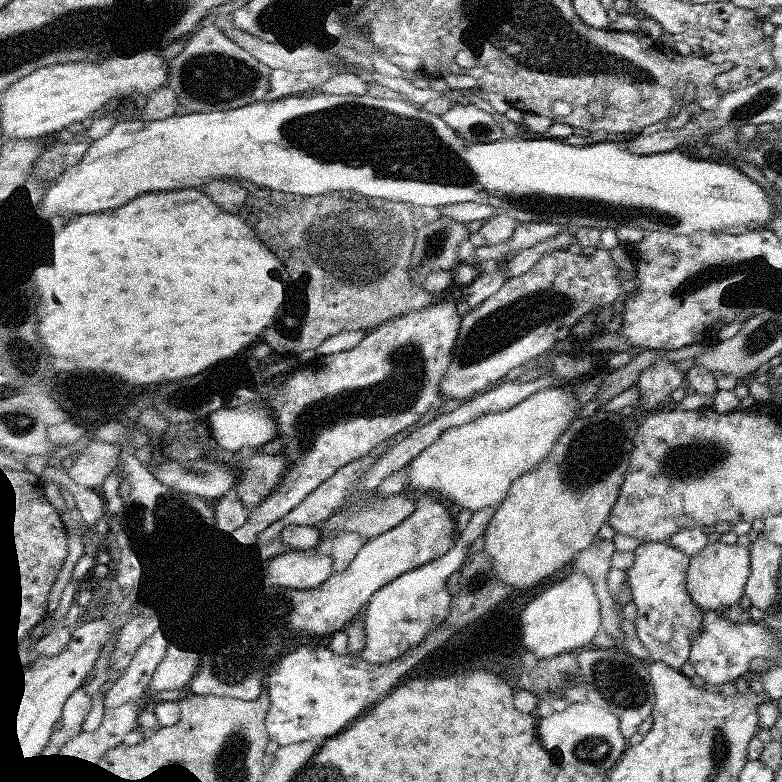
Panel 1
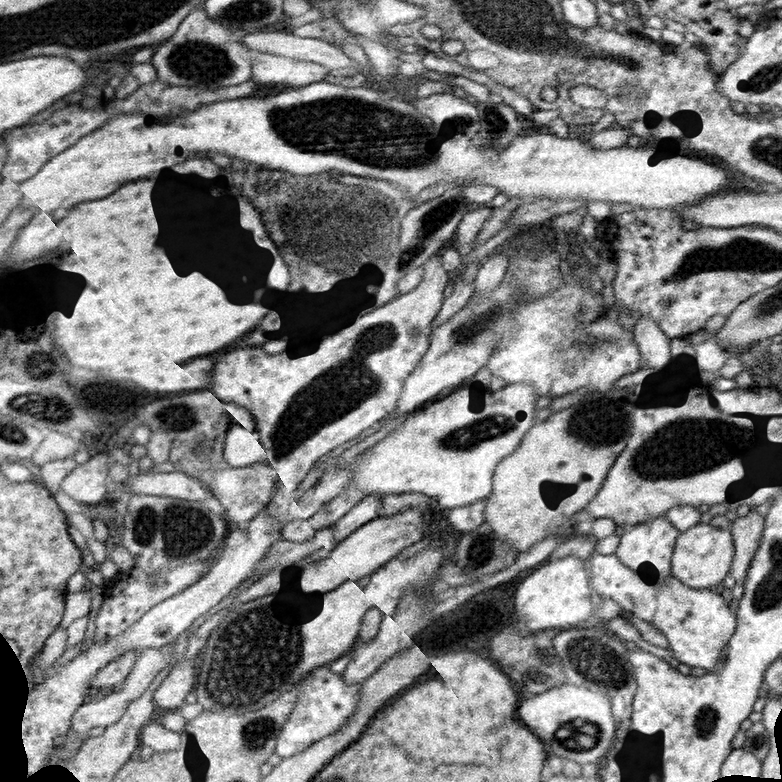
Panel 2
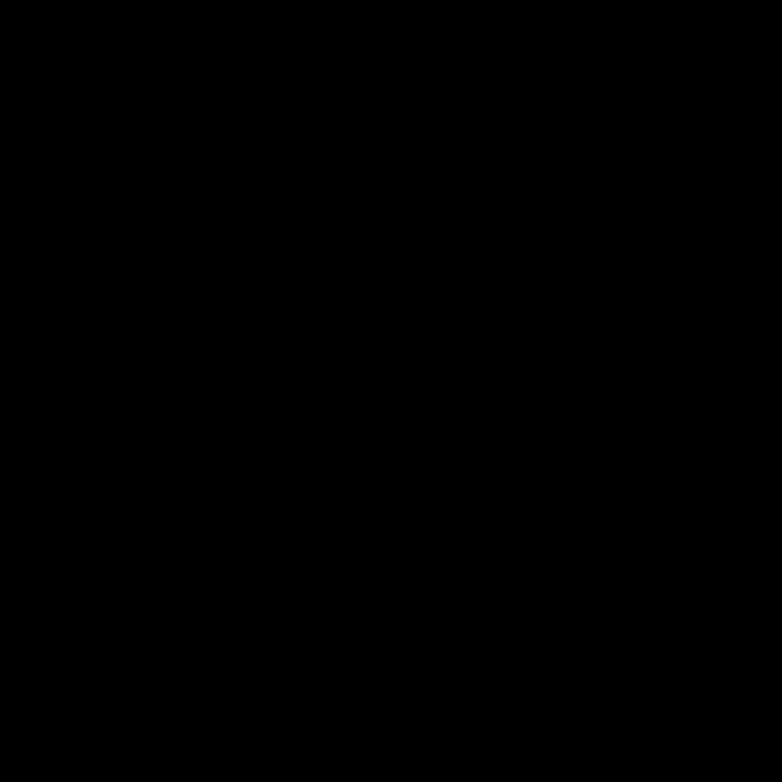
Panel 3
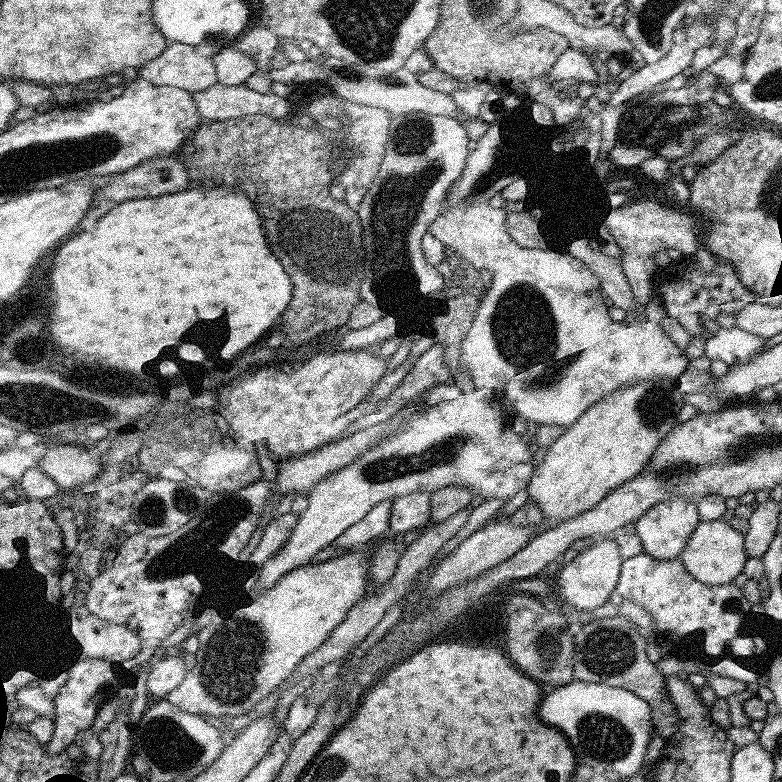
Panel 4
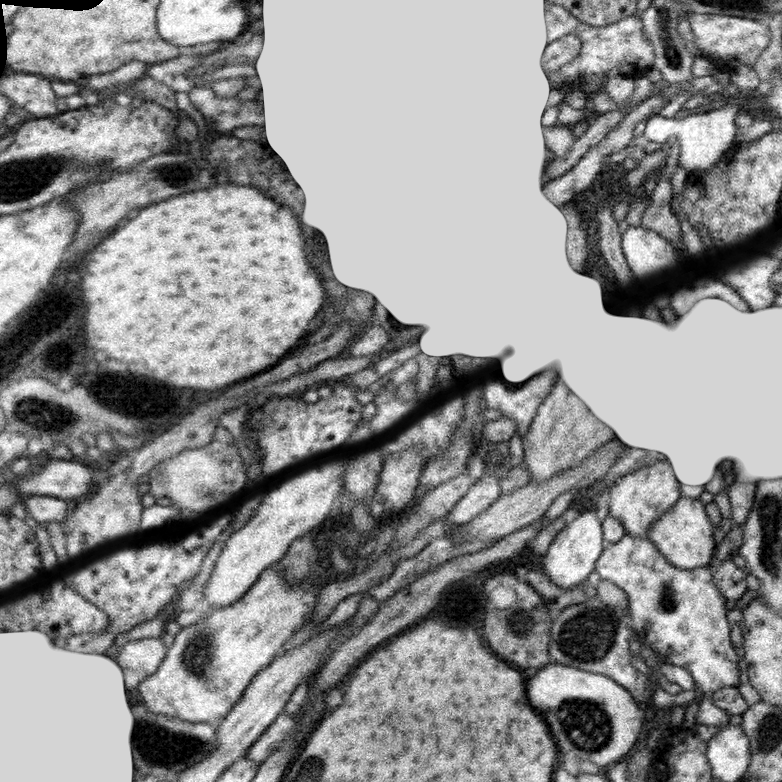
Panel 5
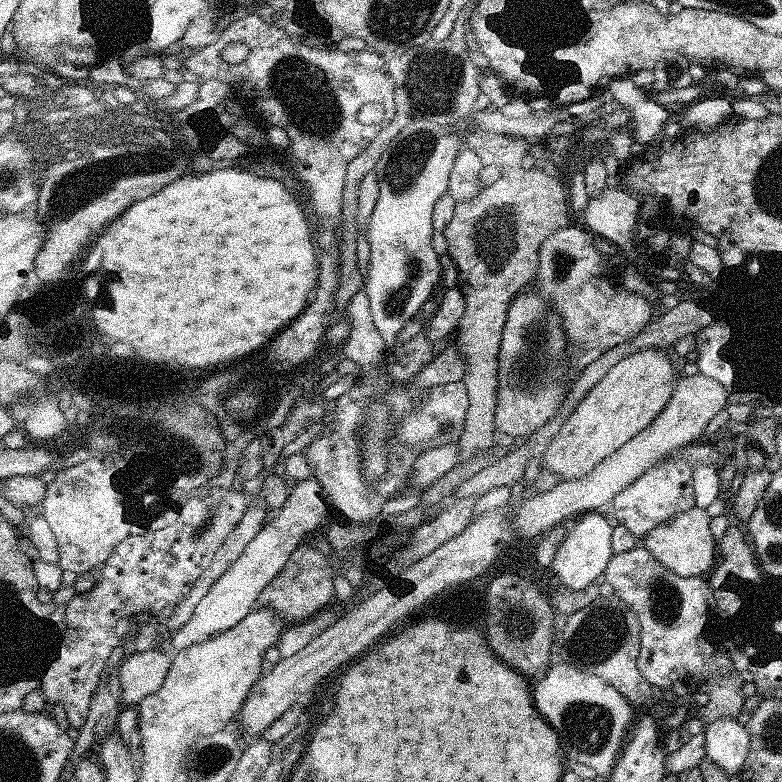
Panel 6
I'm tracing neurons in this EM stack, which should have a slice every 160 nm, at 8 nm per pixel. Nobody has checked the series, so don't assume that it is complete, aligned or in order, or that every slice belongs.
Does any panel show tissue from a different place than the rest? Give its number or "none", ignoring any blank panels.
none

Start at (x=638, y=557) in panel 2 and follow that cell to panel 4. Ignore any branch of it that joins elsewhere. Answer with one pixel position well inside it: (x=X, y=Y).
(x=664, y=530)

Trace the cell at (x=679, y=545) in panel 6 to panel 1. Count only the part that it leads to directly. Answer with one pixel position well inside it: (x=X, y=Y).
(x=717, y=576)

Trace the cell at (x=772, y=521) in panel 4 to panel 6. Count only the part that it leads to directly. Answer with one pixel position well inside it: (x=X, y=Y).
(x=754, y=487)

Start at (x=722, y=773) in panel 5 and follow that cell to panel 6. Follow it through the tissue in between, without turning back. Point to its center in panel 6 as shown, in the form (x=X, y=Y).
(x=727, y=741)

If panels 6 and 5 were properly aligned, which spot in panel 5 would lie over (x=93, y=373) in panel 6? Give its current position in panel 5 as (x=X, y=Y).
(x=100, y=388)

